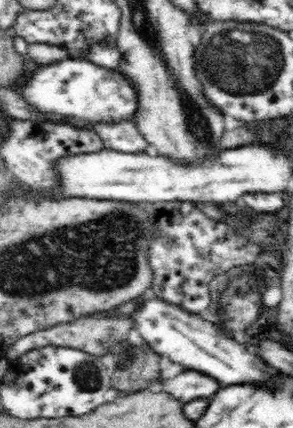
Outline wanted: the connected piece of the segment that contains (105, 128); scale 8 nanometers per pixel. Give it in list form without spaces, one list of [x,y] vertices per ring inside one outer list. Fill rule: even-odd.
[[[100,122],[90,126],[90,130],[104,140],[106,148],[120,152],[140,152],[140,148],[144,148],[144,152],[156,152],[154,148],[148,150],[148,142],[140,136],[134,122]]]

